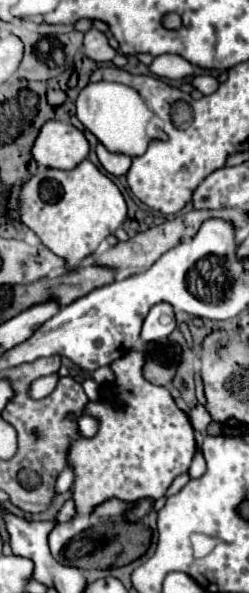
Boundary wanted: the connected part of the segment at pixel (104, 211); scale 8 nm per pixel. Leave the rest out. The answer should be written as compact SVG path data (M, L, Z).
M83 160L77 168L69 172L49 168L45 172L37 172L35 176L31 176L29 182L25 182L21 188L19 212L23 224L27 224L51 252L67 260L67 270L75 270L101 244L101 240L113 234L127 220L127 204L123 200L123 194L91 160Z

